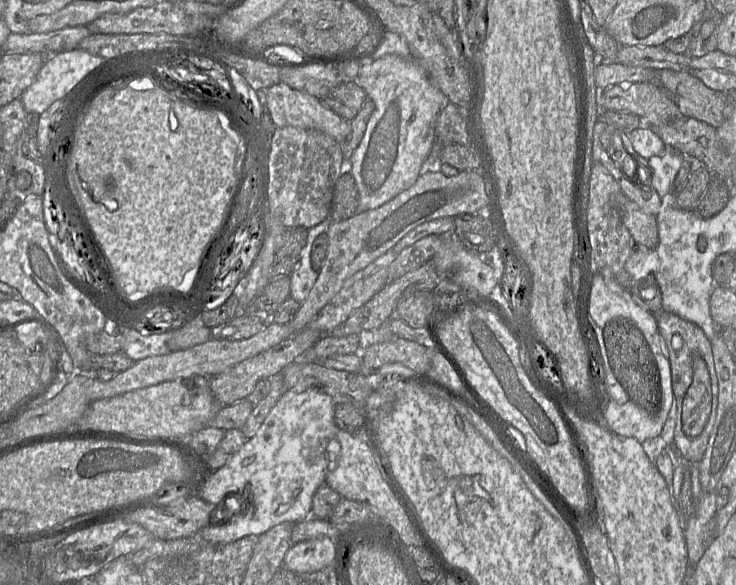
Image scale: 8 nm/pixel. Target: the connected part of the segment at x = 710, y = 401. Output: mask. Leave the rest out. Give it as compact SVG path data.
M669 312L657 314L671 370L676 410L674 447L687 461L699 463L706 451L718 404L718 380L709 339L697 325Z

